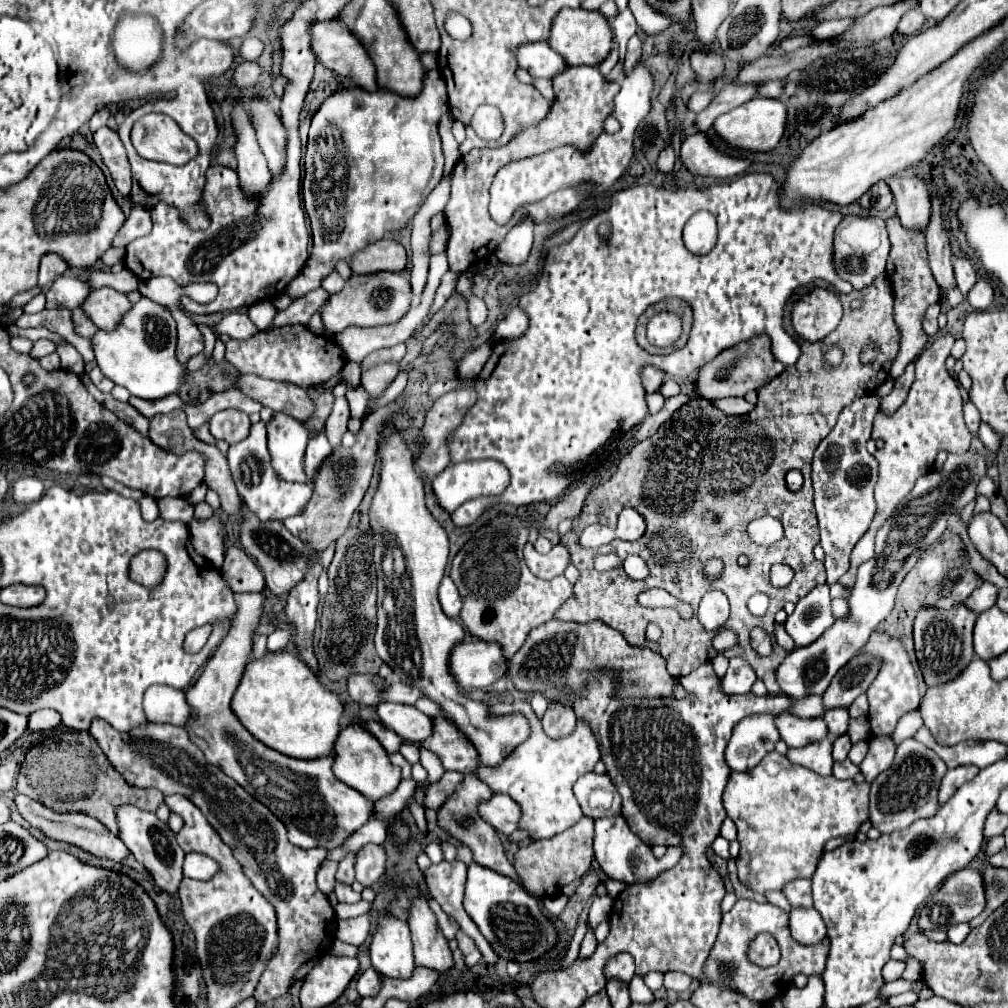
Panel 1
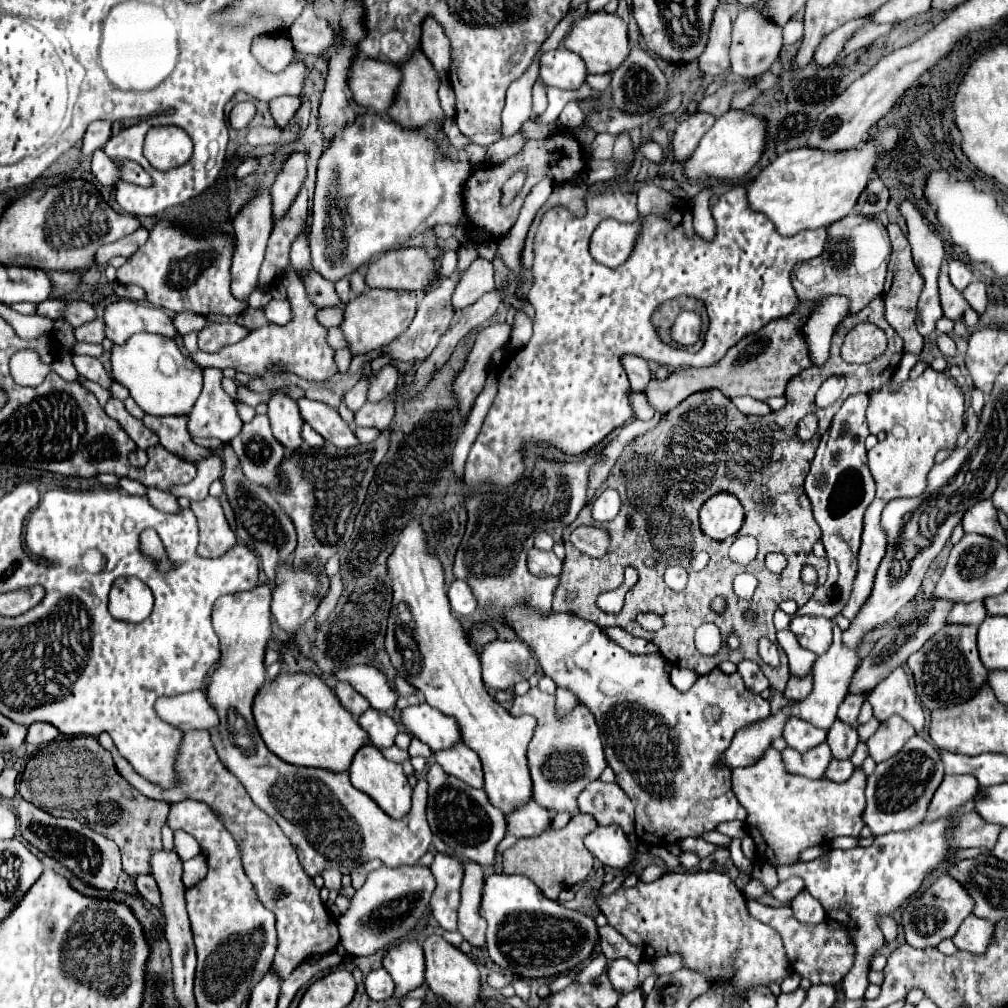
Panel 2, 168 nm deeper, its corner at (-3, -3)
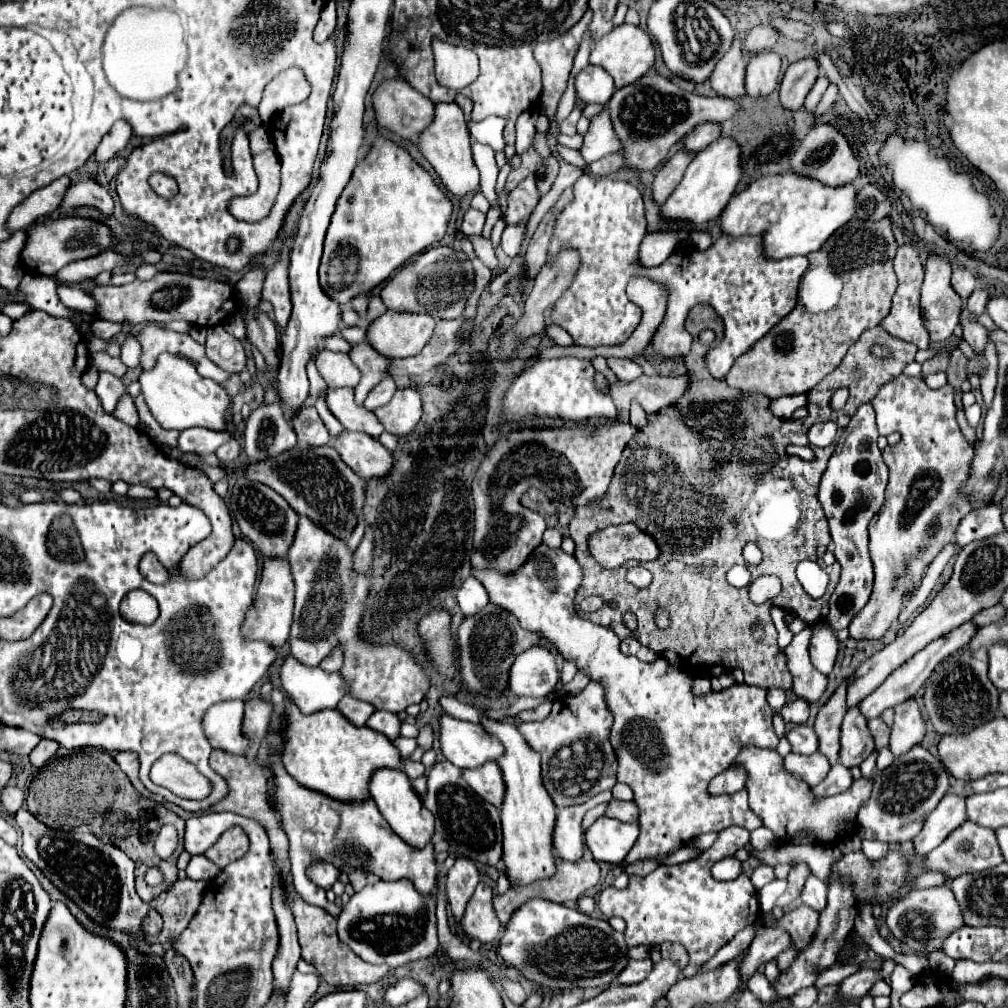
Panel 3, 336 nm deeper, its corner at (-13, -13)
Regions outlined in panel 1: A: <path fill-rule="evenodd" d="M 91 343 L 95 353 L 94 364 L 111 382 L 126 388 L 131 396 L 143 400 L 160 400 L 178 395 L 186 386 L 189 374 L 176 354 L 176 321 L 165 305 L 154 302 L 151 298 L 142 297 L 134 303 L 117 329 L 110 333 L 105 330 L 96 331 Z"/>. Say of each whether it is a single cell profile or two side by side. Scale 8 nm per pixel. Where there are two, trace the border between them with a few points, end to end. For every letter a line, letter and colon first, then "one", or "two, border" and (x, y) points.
A: one

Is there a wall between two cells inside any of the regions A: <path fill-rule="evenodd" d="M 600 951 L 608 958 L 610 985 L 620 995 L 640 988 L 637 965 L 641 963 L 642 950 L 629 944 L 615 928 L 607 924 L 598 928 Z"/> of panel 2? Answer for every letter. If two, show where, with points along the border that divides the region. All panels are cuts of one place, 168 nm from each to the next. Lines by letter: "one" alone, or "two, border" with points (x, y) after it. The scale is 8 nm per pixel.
A: two, border (609, 959), (624, 957), (636, 966)

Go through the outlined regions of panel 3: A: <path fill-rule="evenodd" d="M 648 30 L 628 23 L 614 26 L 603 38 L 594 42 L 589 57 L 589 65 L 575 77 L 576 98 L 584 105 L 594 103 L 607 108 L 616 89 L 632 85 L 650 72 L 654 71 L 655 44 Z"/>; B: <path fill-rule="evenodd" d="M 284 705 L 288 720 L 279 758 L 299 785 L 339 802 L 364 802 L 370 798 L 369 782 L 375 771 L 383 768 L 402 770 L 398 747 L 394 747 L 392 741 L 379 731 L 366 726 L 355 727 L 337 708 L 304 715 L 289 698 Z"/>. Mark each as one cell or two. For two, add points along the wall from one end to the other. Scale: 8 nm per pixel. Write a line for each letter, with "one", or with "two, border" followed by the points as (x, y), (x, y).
A: two, border (590, 64), (600, 66), (610, 76), (616, 88)
B: one

